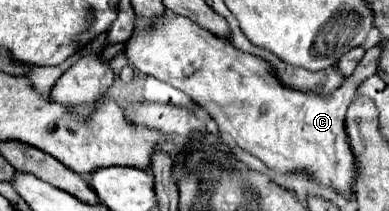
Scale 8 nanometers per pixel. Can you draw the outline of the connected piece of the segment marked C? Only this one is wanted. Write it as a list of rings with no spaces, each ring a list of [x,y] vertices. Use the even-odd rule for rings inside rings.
[[[159,16],[153,22],[139,26],[135,24],[131,38],[125,42],[123,54],[129,64],[147,76],[155,76],[177,90],[185,92],[197,106],[207,110],[207,114],[215,120],[221,134],[231,136],[239,148],[251,152],[261,158],[269,168],[277,172],[293,172],[307,170],[317,182],[335,186],[339,192],[349,194],[355,184],[355,160],[345,134],[345,112],[347,100],[343,86],[335,90],[331,96],[321,98],[297,90],[289,90],[281,86],[281,82],[269,72],[269,64],[253,54],[245,54],[229,44],[227,38],[215,36],[209,30],[197,26],[193,20],[185,16]]]

